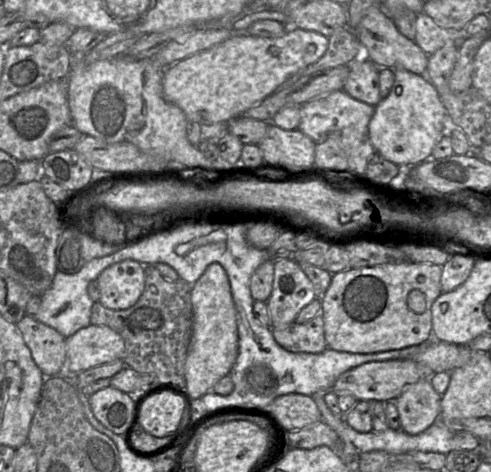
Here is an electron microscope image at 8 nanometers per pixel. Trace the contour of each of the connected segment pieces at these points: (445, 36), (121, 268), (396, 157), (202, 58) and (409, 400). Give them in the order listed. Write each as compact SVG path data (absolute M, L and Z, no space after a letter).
M420 13L416 17L416 37L414 42L427 54L431 55L442 48L448 41L458 44L464 38L463 33L438 26L427 14Z
M131 259L114 263L97 277L99 302L109 309L124 310L140 298L145 286L144 266Z
M395 68L394 72L395 72L395 81L391 91L389 95L383 98L375 107L375 112L369 122L369 138L371 140L372 145L375 148L375 152L379 152L388 161L398 166L399 165L418 165L422 163L423 161L431 158L431 154L435 145L439 142L442 136L446 132L448 132L448 128L455 127L455 126L451 126L451 120L449 118L448 112L446 108L444 107L444 105L442 104L436 88L434 87L434 85L431 83L430 80L427 80L427 77L426 77L427 74L418 75L402 68Z
M296 27L277 38L243 32L165 68L163 95L184 112L187 121L200 125L229 123L272 95L291 76L316 63L328 46L327 36Z
M430 378L429 379L422 379L414 384L410 384L408 386L406 386L404 388L404 390L402 391L402 393L396 398L396 400L389 400L389 401L394 401L396 403L396 407L398 409L399 415L400 415L400 419L401 419L401 430L403 430L404 432L406 432L409 435L417 435L422 433L423 431L425 431L428 427L430 427L431 425L433 425L434 423L436 423L437 421L439 421L440 417L441 417L441 395L438 394L435 389L433 388L431 382L430 382Z

